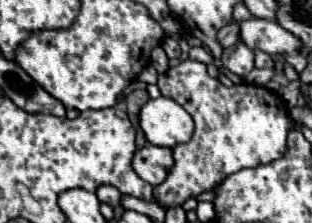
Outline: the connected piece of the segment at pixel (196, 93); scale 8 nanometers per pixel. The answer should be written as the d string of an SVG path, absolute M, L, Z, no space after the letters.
M184 60L178 66L170 68L166 74L160 74L158 88L162 96L172 98L178 102L194 120L196 130L190 142L180 144L174 148L174 166L166 178L164 184L154 188L154 200L162 206L182 206L188 198L196 198L202 192L208 192L224 182L226 176L236 174L244 168L256 168L262 164L268 164L272 160L278 160L286 154L286 136L296 126L290 112L286 110L282 98L264 86L256 84L234 84L232 88L226 88L218 82L218 78L212 78L206 70L206 64L196 60Z

